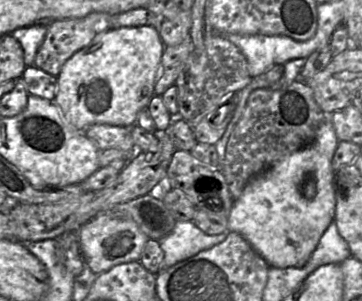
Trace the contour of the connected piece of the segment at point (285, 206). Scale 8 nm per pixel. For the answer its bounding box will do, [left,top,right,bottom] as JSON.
[228,116,338,267]

